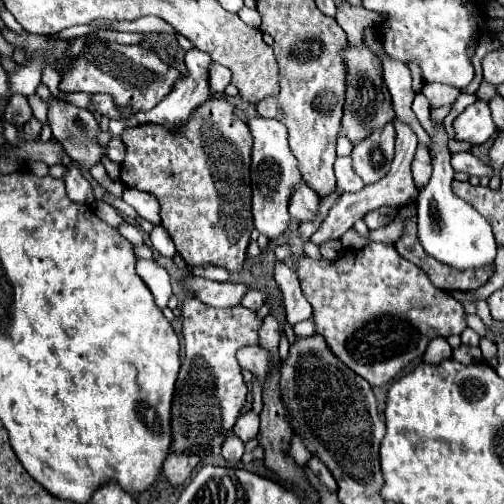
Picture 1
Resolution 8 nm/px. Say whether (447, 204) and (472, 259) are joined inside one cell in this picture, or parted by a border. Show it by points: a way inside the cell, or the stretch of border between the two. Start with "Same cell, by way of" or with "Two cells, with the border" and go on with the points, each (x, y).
Same cell, by way of (457, 232)

